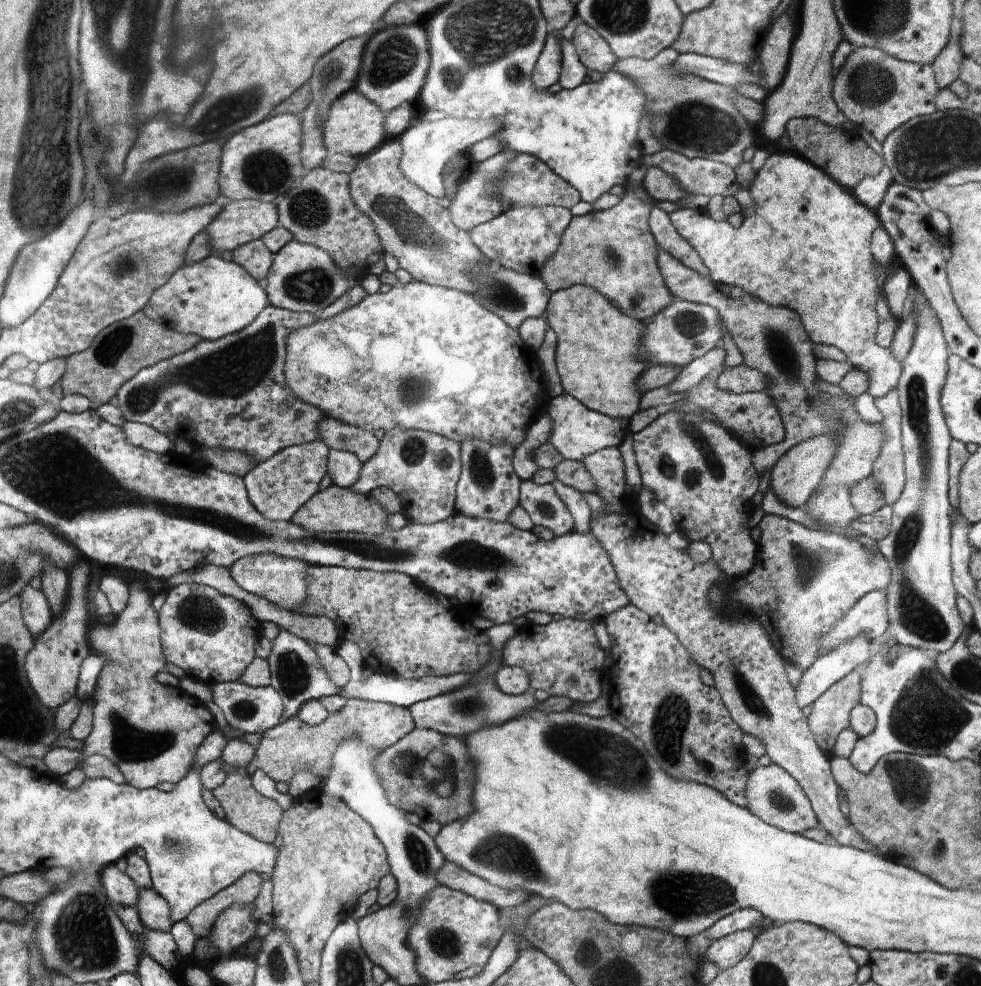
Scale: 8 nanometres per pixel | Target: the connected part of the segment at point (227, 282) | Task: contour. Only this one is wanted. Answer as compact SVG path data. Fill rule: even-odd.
M215 254L203 262L183 267L170 283L158 290L144 311L162 325L199 335L203 340L218 341L249 327L268 306L268 294L258 281L240 265Z

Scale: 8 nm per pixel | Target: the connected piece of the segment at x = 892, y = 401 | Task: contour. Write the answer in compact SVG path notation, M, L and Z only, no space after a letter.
M892 388L886 396L874 400L884 416L884 442L878 458L874 460L872 476L884 490L886 505L897 503L905 489L905 453L901 438L901 404L898 390Z

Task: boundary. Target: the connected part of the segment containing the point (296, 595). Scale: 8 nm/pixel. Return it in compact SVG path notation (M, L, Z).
M258 554L244 556L240 560L234 562L234 567L231 569L234 582L242 588L242 590L258 594L270 602L274 602L278 608L284 608L288 612L300 614L300 606L306 602L308 592L306 592L306 576L308 576L308 568L304 560L296 560L292 558L282 558L274 554Z

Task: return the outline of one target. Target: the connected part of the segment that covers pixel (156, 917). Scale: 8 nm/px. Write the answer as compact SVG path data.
M141 888L141 900L137 908L147 928L172 933L172 928L175 926L173 909L161 893L154 888Z

